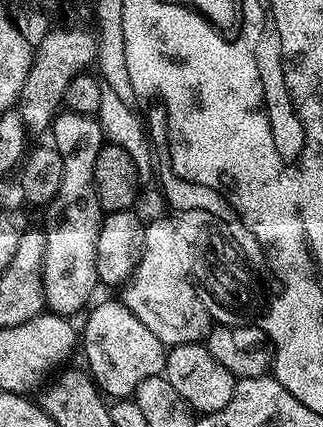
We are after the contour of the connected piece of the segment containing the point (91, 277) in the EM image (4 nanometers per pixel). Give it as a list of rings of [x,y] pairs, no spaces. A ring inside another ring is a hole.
[[[63,110],[55,117],[53,143],[61,154],[61,188],[46,205],[47,228],[43,232],[41,283],[43,299],[52,313],[66,318],[88,307],[87,299],[99,284],[97,274],[97,234],[105,215],[99,204],[94,180],[97,154],[105,145],[102,126],[95,116]]]

